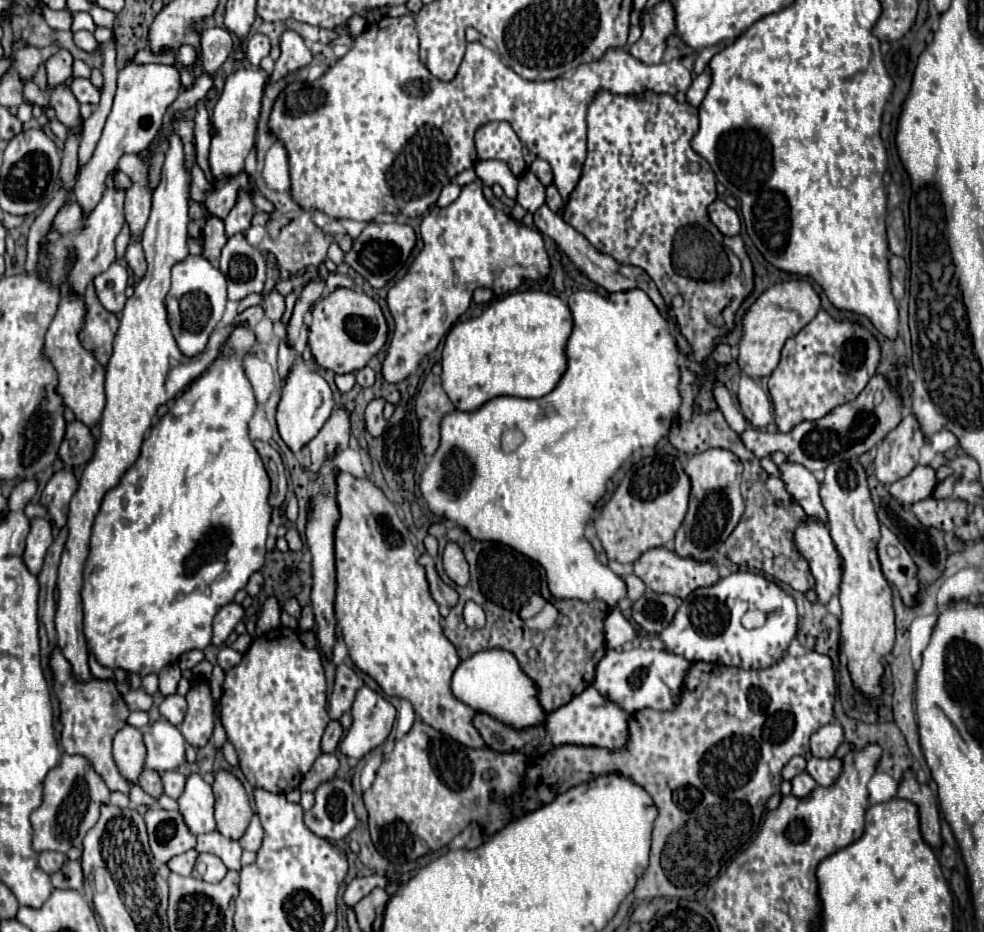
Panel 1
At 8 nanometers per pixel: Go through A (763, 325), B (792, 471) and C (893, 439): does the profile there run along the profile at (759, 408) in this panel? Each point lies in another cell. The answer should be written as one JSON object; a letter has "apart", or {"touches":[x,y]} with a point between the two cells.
{"A":{"touches":[749,376]},"B":"apart","C":"apart"}

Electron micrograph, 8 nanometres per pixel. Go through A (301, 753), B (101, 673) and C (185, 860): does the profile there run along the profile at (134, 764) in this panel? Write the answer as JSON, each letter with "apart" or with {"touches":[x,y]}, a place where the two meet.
{"A":"apart","B":"apart","C":"apart"}

